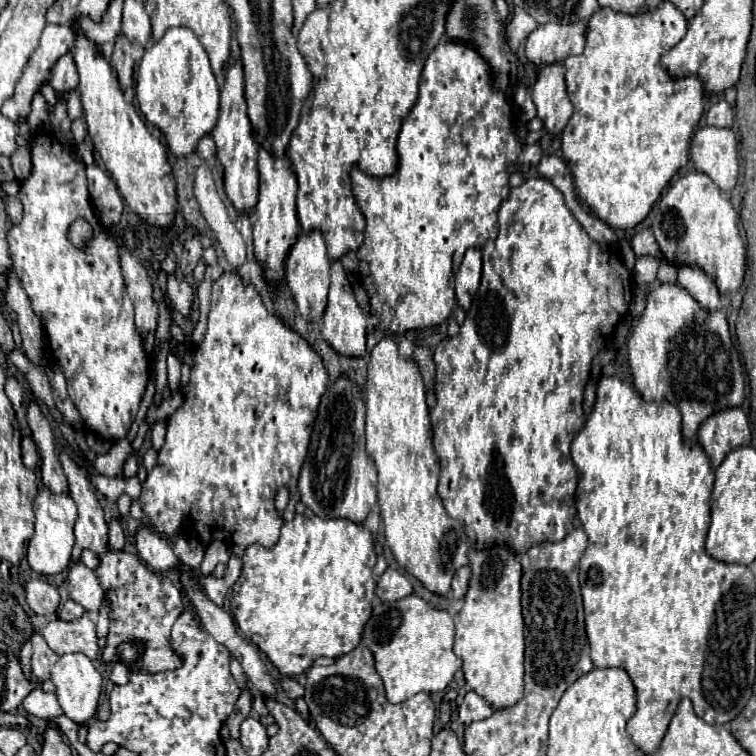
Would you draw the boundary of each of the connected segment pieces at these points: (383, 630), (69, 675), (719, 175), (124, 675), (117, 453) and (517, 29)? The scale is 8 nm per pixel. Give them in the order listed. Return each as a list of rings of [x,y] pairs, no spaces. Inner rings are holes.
[[[410,594],[398,602],[376,602],[370,620],[362,632],[362,646],[374,656],[376,672],[380,674],[386,700],[400,704],[418,692],[440,692],[460,670],[462,660],[452,652],[454,622],[444,610],[434,610],[426,600]]]
[[[78,652],[60,656],[60,660],[52,668],[50,680],[56,684],[56,696],[58,696],[58,702],[62,706],[64,716],[68,716],[72,722],[84,724],[96,714],[98,698],[102,692],[102,676],[86,656],[82,656]]]
[[[700,128],[690,142],[690,156],[698,172],[704,172],[712,182],[728,192],[735,187],[738,173],[736,136],[730,128]]]
[[[116,662],[114,668],[112,668],[112,674],[110,674],[110,680],[114,684],[126,684],[128,682],[128,668],[122,664],[122,662]]]
[[[126,439],[126,444],[117,444],[116,447],[110,448],[106,454],[97,455],[90,466],[94,474],[104,474],[104,476],[120,476],[122,466],[127,458],[133,453],[131,442]]]
[[[514,8],[514,16],[512,22],[508,22],[506,26],[506,36],[508,36],[508,44],[512,50],[518,50],[518,46],[528,38],[528,34],[538,28],[540,24],[526,12],[522,12],[522,8]]]

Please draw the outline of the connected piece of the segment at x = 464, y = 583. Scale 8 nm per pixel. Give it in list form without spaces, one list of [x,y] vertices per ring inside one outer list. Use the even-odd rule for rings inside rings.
[[[464,566],[454,574],[454,580],[452,580],[452,592],[456,592],[454,598],[462,598],[464,596],[464,592],[468,588],[468,582],[470,582],[470,568]]]

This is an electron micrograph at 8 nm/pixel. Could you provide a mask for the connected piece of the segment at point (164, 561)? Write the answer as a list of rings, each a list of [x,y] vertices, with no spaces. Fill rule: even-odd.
[[[142,528],[134,534],[136,540],[136,548],[138,548],[138,556],[156,572],[168,572],[168,570],[176,570],[176,566],[180,564],[178,556],[172,552],[172,548],[166,544],[166,540],[162,540],[158,534],[154,534],[148,528]]]

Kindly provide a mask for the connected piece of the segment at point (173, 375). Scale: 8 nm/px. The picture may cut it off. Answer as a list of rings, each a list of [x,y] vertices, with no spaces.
[[[168,354],[168,386],[172,392],[178,392],[180,384],[180,358],[174,354]]]

